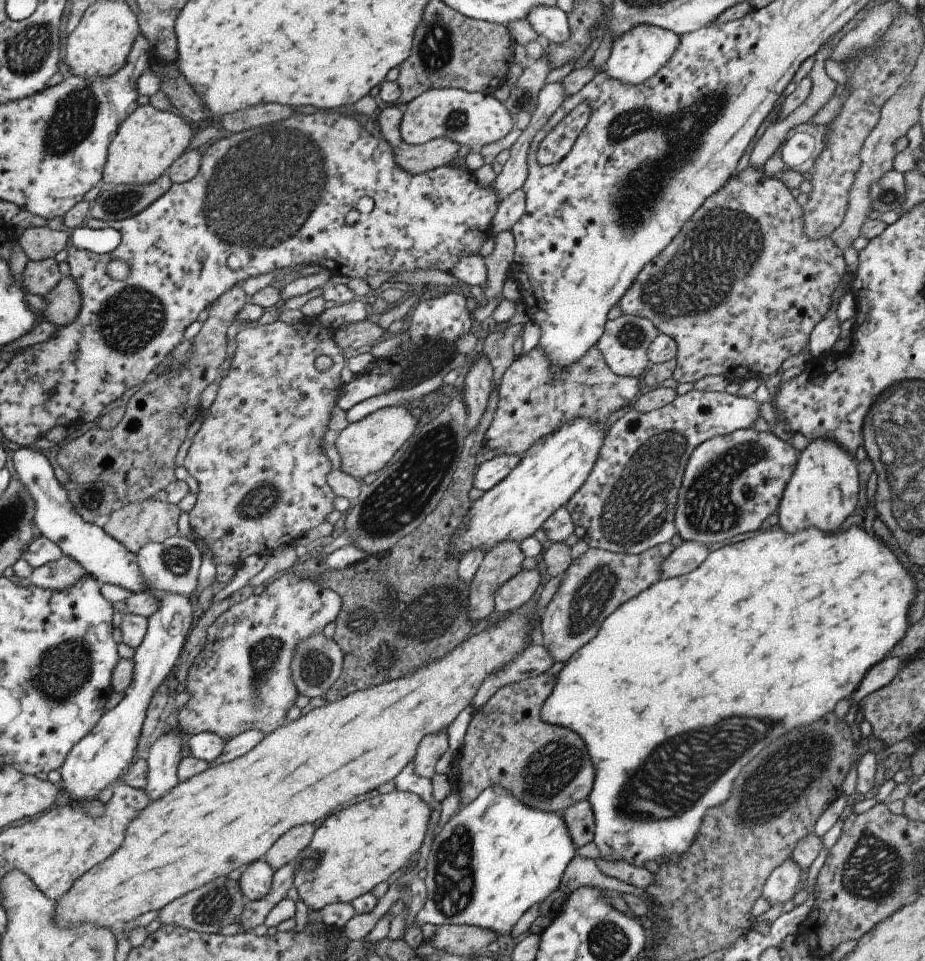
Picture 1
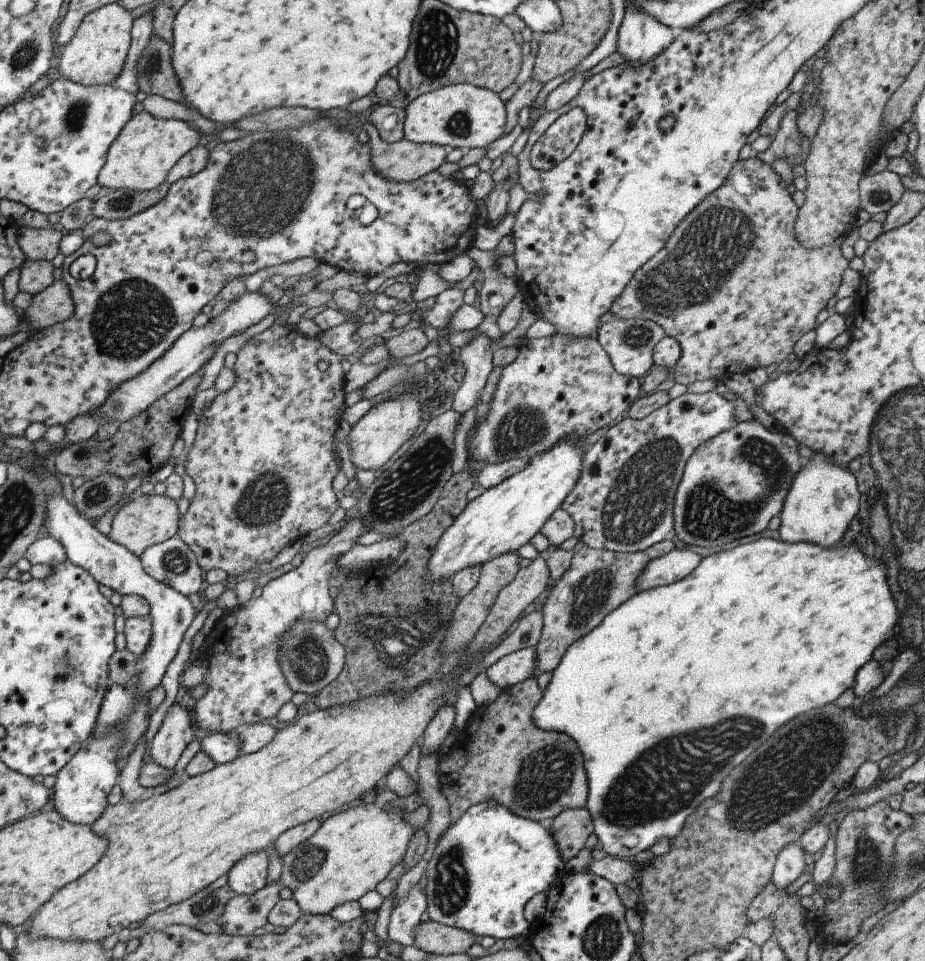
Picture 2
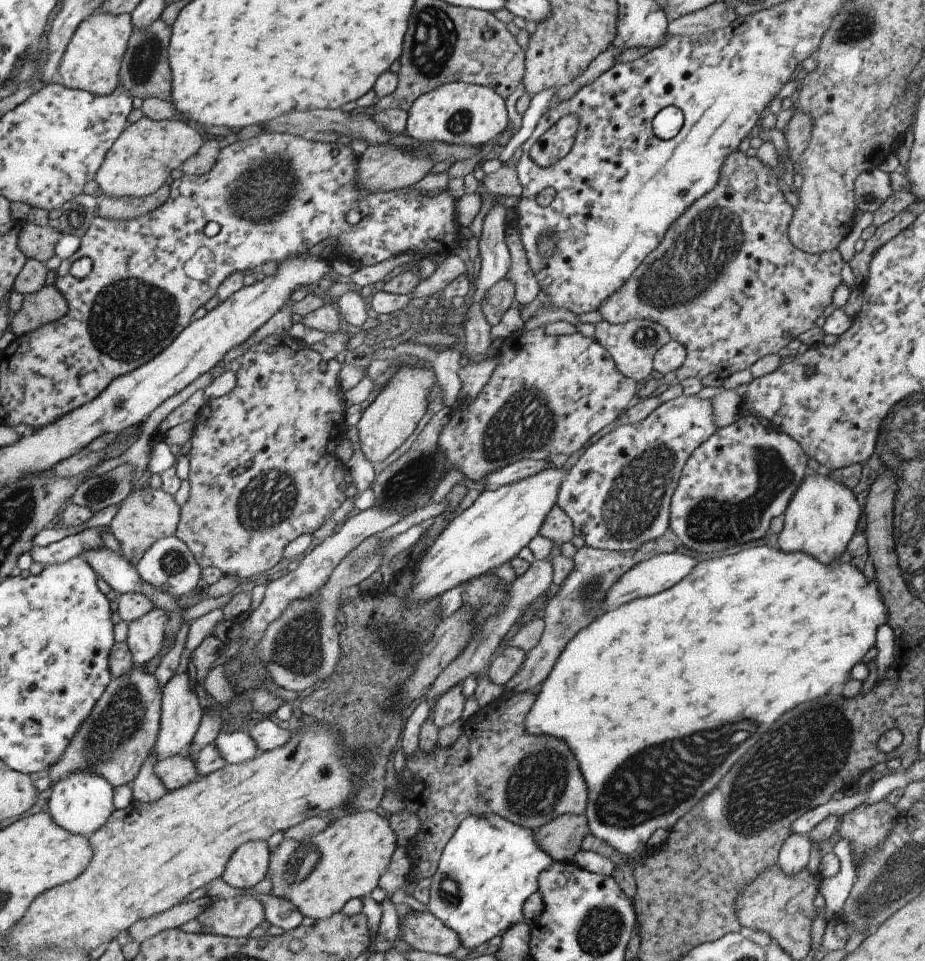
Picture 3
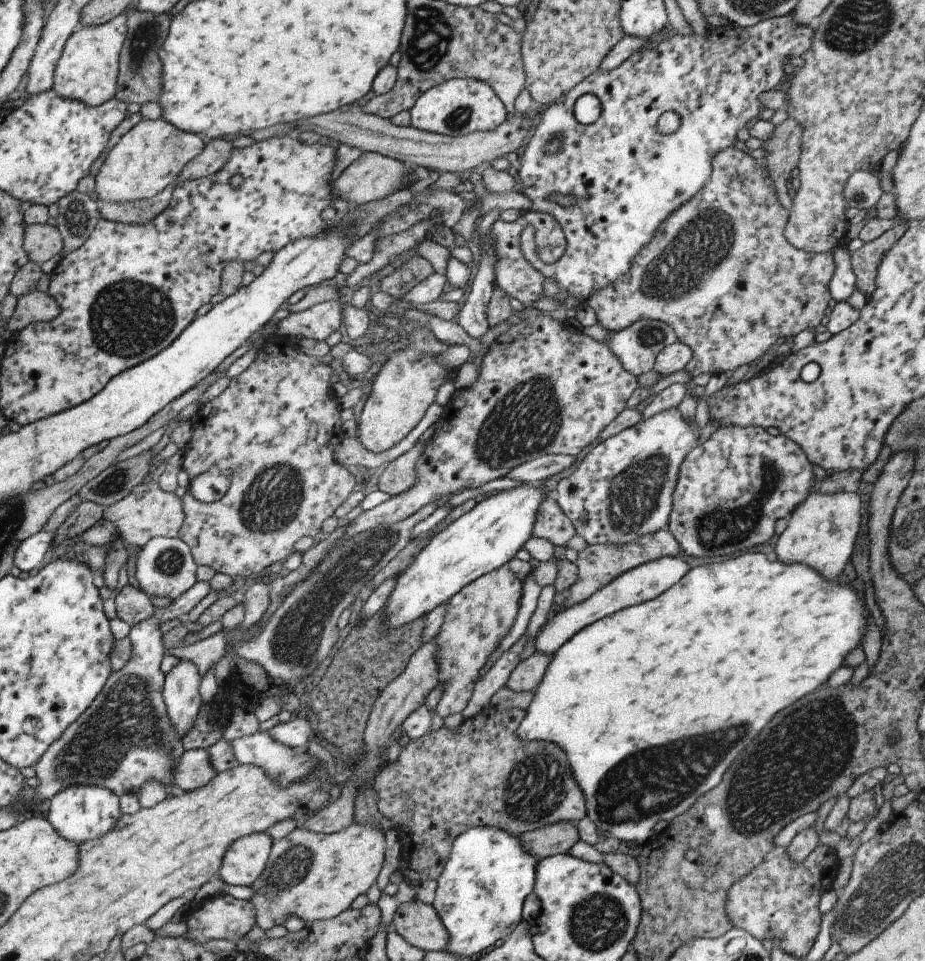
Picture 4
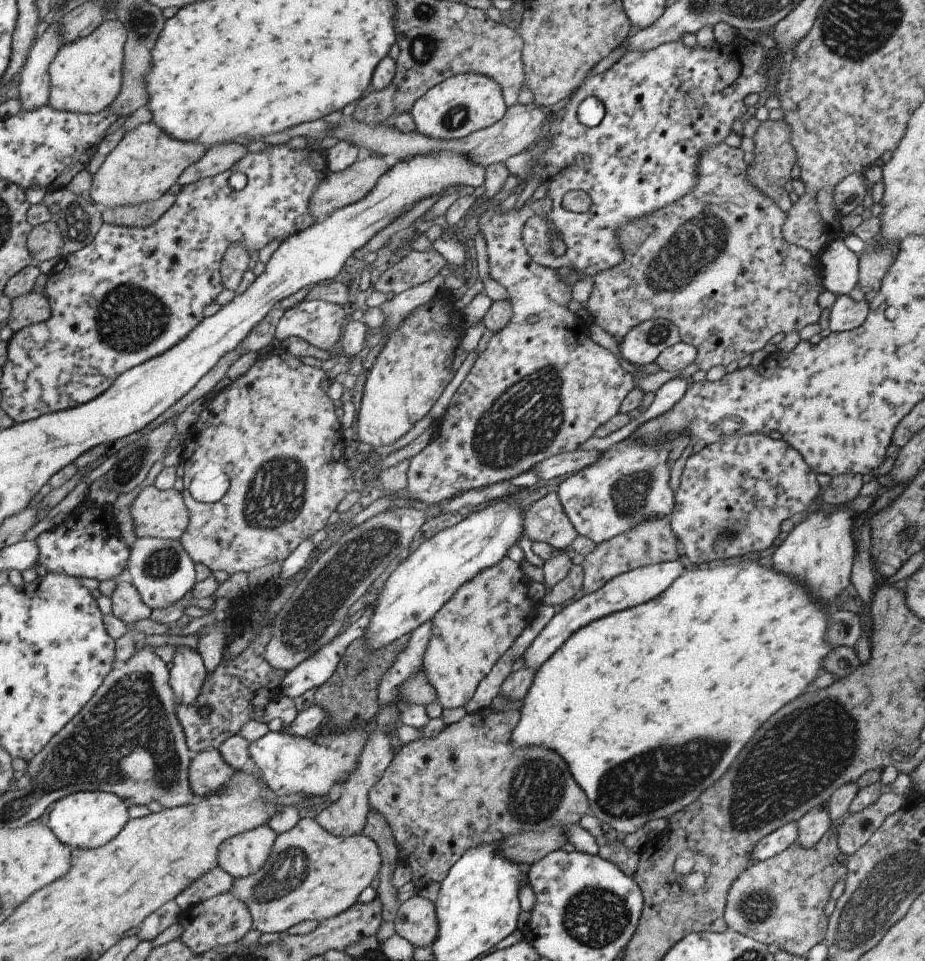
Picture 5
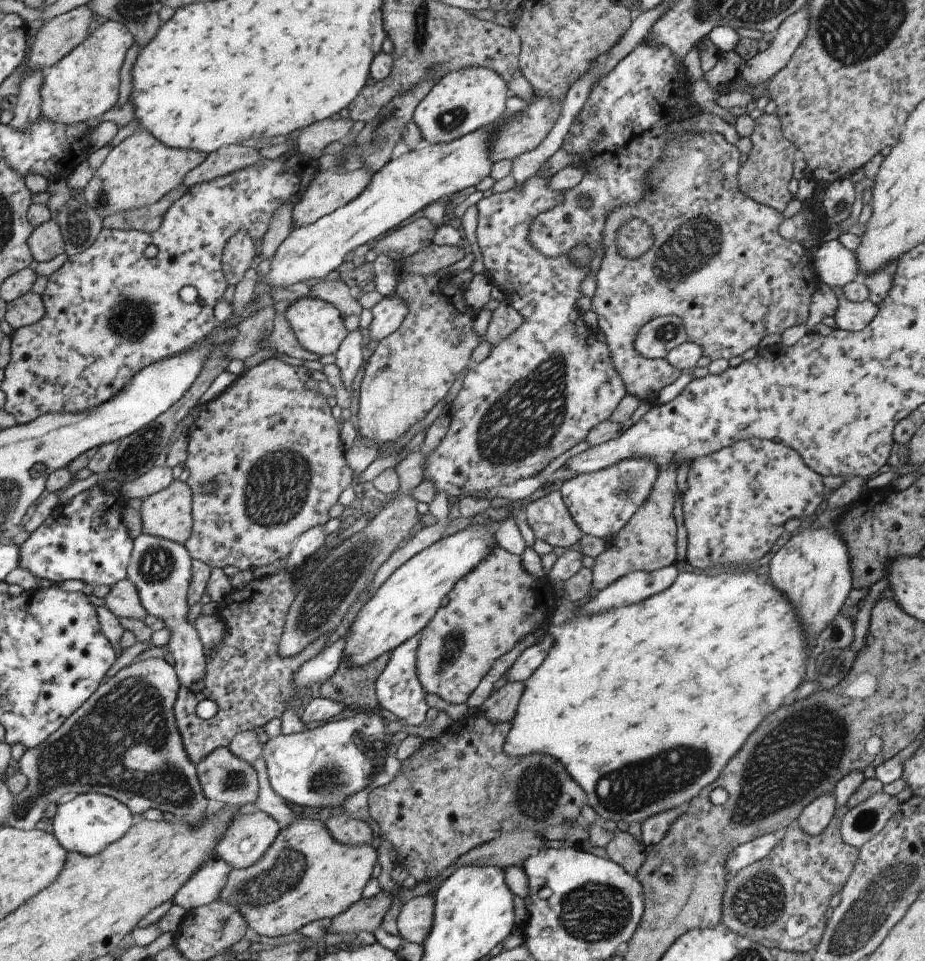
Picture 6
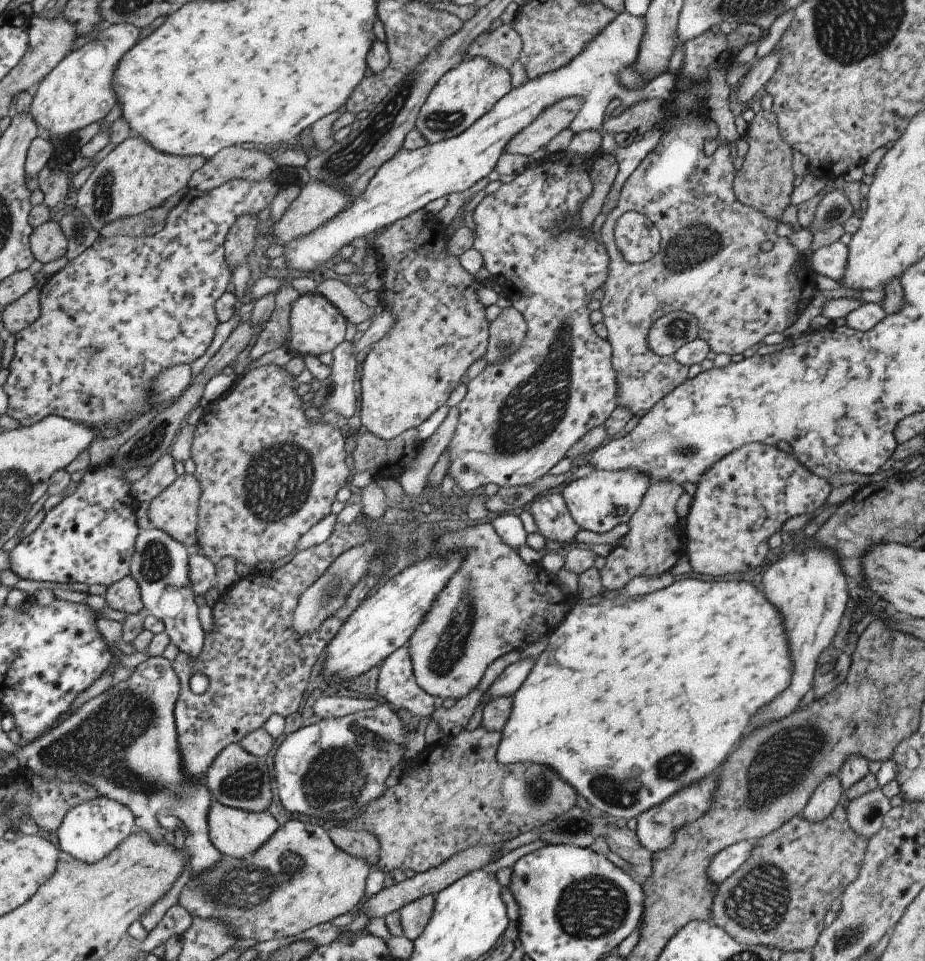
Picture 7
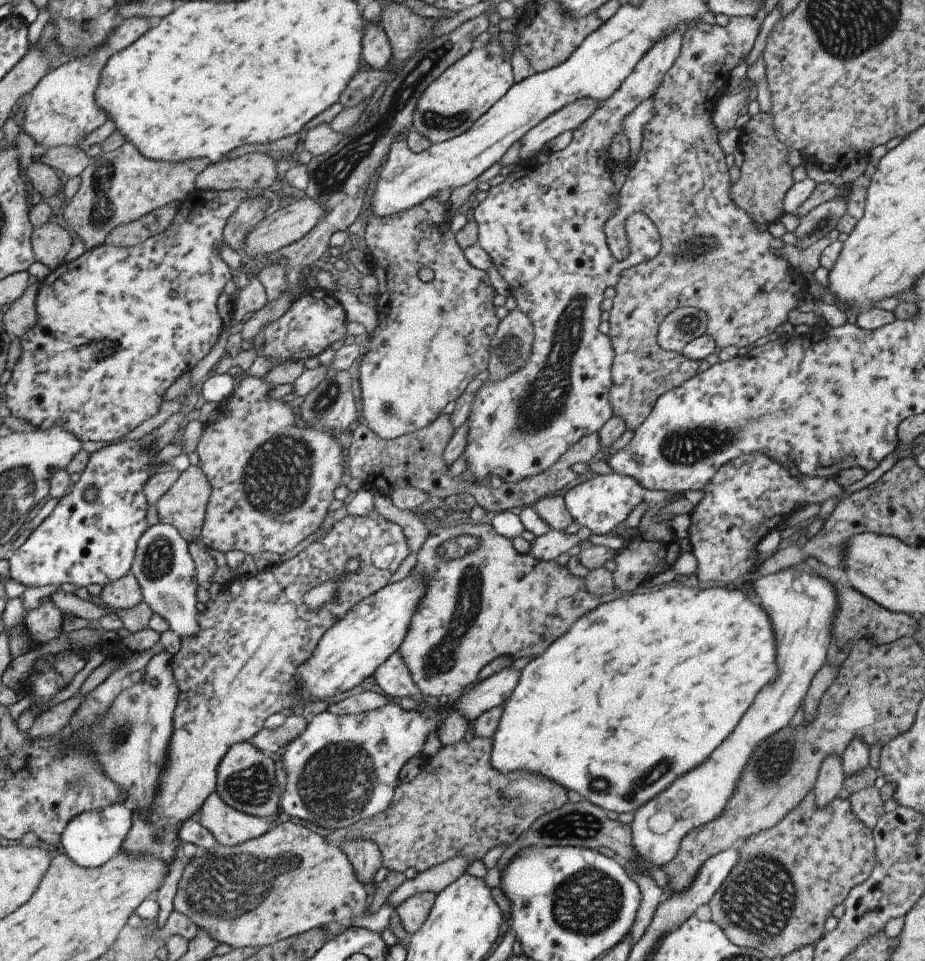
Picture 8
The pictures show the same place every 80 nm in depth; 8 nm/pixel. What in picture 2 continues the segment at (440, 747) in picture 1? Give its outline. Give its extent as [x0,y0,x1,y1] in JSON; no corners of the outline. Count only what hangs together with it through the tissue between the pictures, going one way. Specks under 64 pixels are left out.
[420,703,455,754]

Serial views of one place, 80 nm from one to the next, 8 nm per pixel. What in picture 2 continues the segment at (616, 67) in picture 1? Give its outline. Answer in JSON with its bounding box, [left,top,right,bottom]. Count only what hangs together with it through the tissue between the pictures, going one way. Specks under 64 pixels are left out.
[617,3,676,67]

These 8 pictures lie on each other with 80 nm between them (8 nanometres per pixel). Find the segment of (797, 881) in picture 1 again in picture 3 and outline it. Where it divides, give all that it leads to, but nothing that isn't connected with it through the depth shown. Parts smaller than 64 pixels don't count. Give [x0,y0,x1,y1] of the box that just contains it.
[777,833,810,875]

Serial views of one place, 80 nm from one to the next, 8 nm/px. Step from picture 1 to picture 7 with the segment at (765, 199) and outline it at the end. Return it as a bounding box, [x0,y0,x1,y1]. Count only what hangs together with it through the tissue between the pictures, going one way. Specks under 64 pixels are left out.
[599,23,808,418]

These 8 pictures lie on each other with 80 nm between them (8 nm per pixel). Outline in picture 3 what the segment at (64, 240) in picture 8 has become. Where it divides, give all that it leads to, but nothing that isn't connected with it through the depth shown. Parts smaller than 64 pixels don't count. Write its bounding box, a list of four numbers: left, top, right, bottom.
[18,224,60,263]

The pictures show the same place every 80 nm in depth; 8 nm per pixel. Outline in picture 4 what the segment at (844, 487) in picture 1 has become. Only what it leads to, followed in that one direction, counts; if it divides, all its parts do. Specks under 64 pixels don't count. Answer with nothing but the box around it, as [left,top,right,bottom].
[772,490,861,581]

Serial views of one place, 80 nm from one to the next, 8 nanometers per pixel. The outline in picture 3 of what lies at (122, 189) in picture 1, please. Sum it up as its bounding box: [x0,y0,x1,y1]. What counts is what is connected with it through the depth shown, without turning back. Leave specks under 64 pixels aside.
[96,182,169,221]

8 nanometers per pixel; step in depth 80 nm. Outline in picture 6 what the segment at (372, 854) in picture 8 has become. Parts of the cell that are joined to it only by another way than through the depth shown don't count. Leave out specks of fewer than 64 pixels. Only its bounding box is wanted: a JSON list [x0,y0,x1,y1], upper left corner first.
[324,813,372,847]

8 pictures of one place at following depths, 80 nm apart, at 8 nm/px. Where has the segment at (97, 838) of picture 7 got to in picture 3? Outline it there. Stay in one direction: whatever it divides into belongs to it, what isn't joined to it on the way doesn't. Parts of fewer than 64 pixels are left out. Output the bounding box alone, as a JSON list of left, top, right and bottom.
[47,772,115,836]

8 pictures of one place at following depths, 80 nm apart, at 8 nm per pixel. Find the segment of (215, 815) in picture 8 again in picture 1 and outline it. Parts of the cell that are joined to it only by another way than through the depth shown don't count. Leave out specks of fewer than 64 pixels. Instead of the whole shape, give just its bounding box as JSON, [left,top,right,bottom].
[236,858,273,900]

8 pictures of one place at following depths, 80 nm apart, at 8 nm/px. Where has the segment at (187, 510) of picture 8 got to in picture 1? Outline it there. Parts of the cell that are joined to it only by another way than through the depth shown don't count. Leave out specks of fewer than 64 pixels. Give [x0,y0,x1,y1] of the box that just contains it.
[102,497,179,553]

